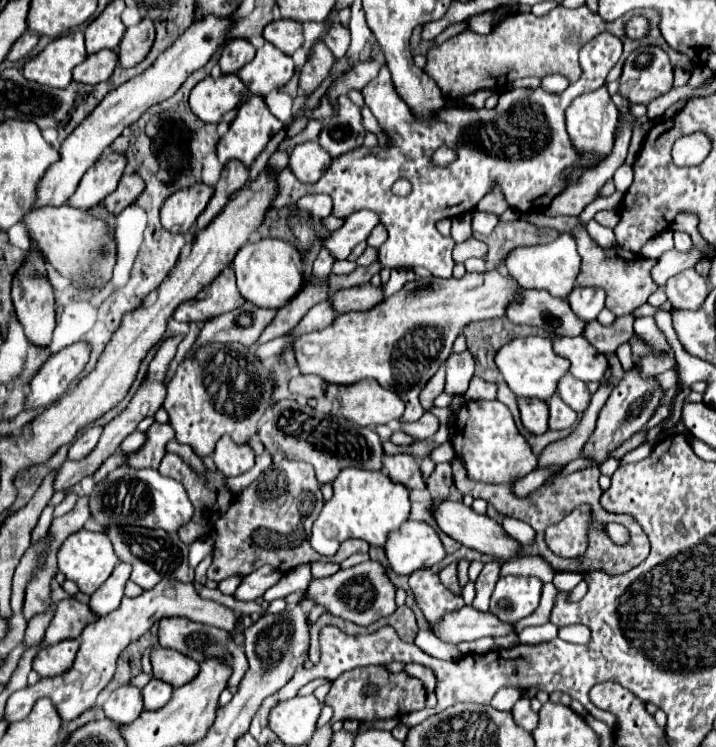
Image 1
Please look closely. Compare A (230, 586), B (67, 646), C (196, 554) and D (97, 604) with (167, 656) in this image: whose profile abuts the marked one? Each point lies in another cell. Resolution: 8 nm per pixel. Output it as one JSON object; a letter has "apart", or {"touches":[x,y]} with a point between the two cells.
{"A":"apart","B":"apart","C":"apart","D":"apart"}

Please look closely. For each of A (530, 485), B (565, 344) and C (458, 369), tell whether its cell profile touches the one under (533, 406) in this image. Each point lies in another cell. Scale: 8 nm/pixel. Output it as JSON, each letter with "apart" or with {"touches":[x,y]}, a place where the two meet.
{"A":"apart","B":"apart","C":"apart"}

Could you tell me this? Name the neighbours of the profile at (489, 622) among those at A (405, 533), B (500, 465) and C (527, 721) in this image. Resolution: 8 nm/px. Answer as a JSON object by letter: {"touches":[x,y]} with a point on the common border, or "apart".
{"A":"apart","B":"apart","C":"apart"}

